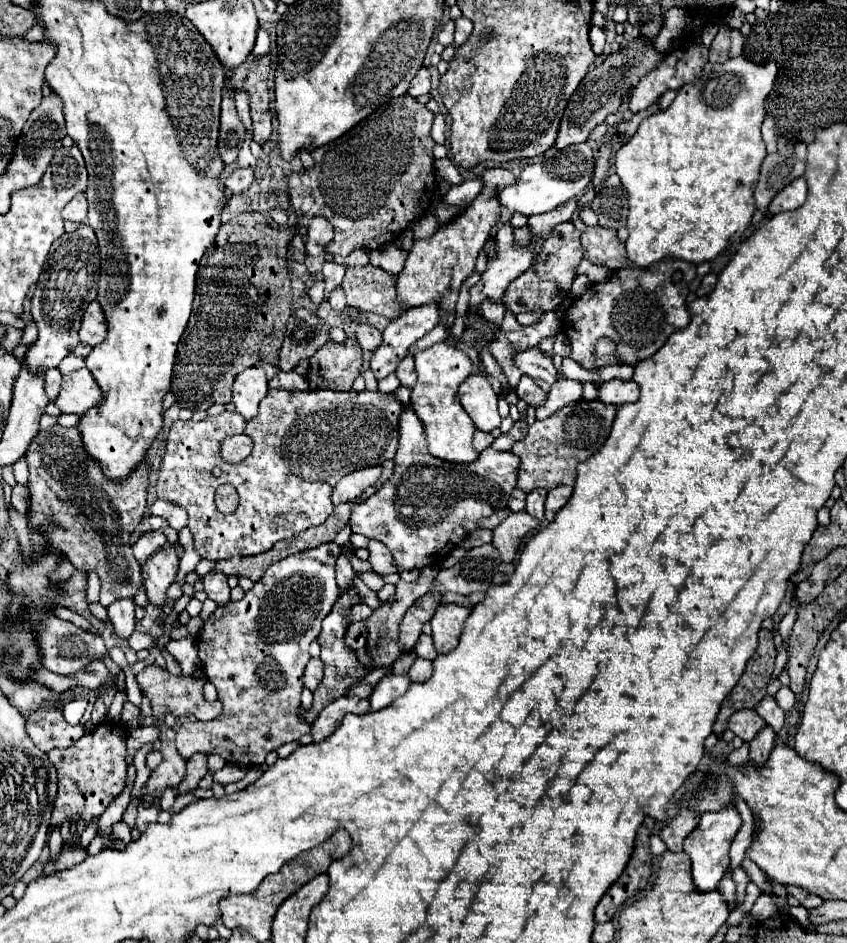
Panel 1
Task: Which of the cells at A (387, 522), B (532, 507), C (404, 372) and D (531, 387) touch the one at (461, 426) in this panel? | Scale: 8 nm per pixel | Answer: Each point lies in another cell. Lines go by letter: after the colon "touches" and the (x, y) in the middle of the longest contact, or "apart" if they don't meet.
A: touches (427, 446)
B: apart
C: touches (415, 372)
D: apart

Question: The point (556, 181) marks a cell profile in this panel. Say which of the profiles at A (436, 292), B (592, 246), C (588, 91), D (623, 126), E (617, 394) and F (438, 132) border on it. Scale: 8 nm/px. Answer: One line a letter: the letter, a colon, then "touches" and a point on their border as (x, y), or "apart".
A: touches (503, 188)
B: apart
C: touches (572, 144)
D: apart
E: apart
F: apart

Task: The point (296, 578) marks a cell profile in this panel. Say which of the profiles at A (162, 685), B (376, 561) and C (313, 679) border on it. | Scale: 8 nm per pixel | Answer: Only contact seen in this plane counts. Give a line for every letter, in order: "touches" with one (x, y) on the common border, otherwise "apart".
A: touches (213, 718)
B: apart
C: touches (303, 672)

